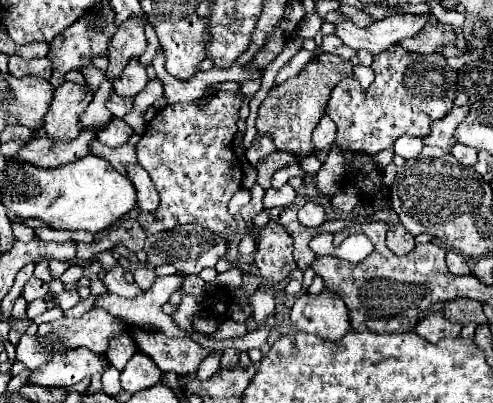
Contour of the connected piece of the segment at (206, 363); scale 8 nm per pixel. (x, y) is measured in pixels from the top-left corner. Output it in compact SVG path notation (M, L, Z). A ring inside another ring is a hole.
M216 350L214 354L206 357L198 367L196 378L200 381L205 381L218 370L220 370L220 360L222 358L222 355L222 350Z

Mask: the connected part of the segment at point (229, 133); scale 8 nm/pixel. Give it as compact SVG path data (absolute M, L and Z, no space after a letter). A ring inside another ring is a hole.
M216 92L196 102L164 106L148 122L144 136L136 144L136 156L158 188L160 206L154 212L138 214L136 220L146 234L192 222L216 232L224 240L234 234L236 220L226 208L232 194L242 186L242 168L232 150L242 102L242 92Z

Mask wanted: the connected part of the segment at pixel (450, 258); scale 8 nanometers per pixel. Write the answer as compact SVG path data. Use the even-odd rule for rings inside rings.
M448 252L448 254L446 254L446 262L448 262L448 268L450 268L454 274L458 274L458 276L462 276L462 274L470 274L470 268L468 268L466 260L462 258L462 254Z

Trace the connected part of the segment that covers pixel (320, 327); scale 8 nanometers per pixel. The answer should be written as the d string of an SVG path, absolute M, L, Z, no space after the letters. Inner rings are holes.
M326 288L316 296L306 292L300 294L292 306L290 322L296 330L316 334L326 340L340 340L350 328L344 300Z

